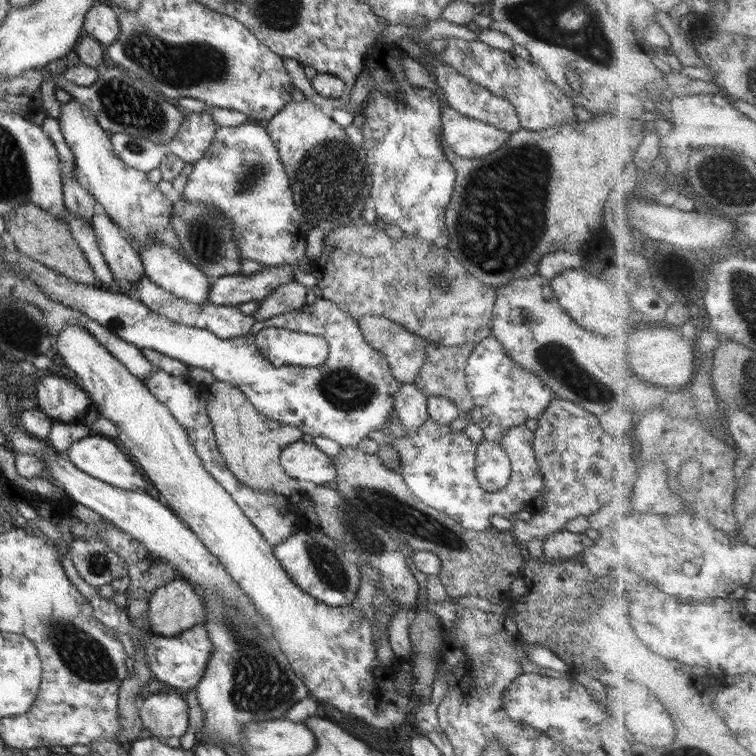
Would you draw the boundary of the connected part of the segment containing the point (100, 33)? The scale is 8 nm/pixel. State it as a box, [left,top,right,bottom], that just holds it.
[84,1,120,45]

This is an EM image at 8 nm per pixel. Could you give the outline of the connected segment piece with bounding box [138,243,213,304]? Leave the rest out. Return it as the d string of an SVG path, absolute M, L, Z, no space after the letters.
M152 244L144 249L138 250L142 259L143 272L154 284L171 292L178 298L184 298L194 304L208 303L208 292L213 278L204 274L204 271L194 266L192 262L186 260L186 256L178 253L176 250L169 248L164 244Z

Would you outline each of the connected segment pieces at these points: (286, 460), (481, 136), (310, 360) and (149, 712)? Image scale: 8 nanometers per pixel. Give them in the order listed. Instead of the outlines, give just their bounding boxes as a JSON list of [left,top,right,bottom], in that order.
[[280,441,336,485],[441,106,510,159],[255,328,328,366],[139,692,190,742]]

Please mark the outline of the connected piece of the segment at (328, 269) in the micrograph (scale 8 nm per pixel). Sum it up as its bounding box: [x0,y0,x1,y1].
[313,221,496,347]

